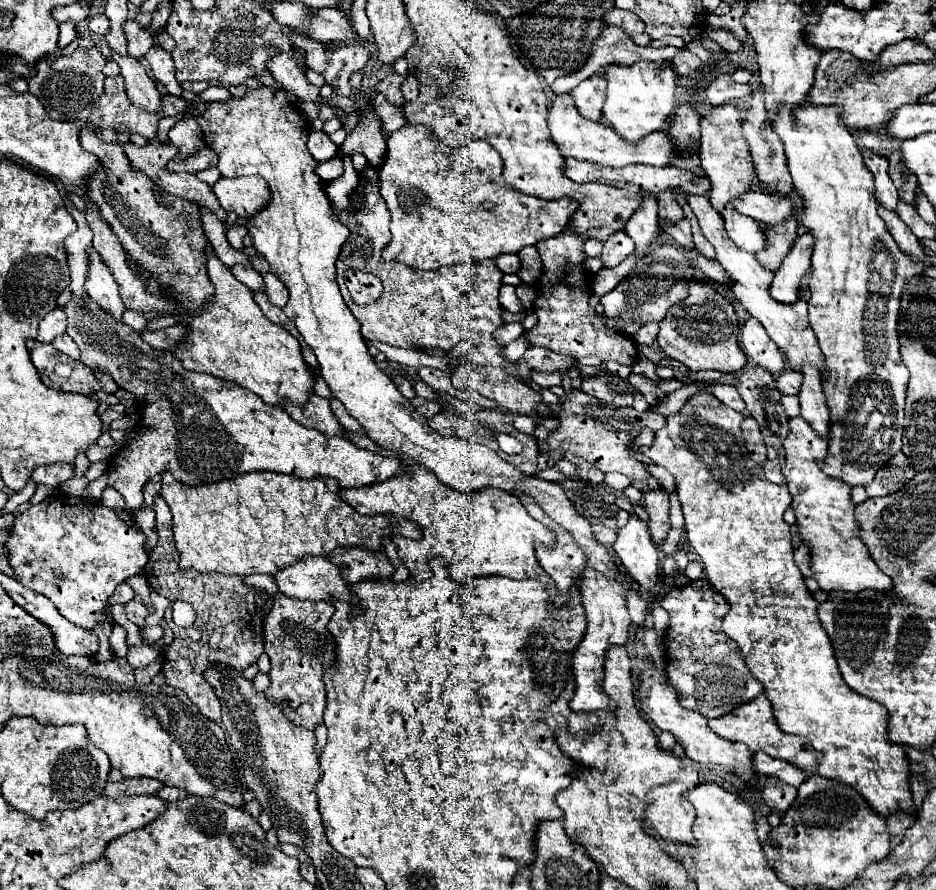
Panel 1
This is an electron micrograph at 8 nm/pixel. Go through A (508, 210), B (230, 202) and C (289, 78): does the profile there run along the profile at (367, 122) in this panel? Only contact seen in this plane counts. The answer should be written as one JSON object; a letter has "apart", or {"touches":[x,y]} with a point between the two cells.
{"A":{"touches":[385,152]},"B":"apart","C":"apart"}

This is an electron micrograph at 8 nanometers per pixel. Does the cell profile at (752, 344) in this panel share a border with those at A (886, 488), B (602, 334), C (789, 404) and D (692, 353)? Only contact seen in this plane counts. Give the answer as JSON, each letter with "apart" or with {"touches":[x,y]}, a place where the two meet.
{"A":"apart","B":"apart","C":"apart","D":{"touches":[741,346]}}

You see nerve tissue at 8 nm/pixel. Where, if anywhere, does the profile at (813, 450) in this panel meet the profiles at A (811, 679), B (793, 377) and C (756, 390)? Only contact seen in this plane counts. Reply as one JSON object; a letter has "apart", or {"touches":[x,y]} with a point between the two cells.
{"A":{"touches":[789,492]},"B":"apart","C":{"touches":[783,452]}}

